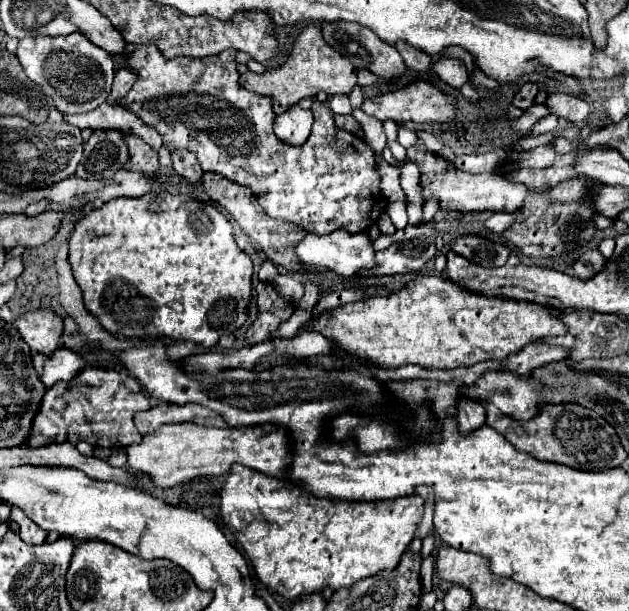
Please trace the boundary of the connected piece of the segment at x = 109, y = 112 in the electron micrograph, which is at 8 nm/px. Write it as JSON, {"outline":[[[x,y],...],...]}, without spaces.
{"outline":[[[105,103],[99,105],[97,109],[89,111],[89,113],[81,113],[81,115],[65,115],[65,121],[73,127],[79,129],[121,129],[125,133],[135,133],[139,135],[145,143],[149,143],[153,149],[159,149],[163,145],[161,135],[145,125],[145,121],[141,121],[133,111],[121,107],[121,105],[113,105],[113,103]]]}

